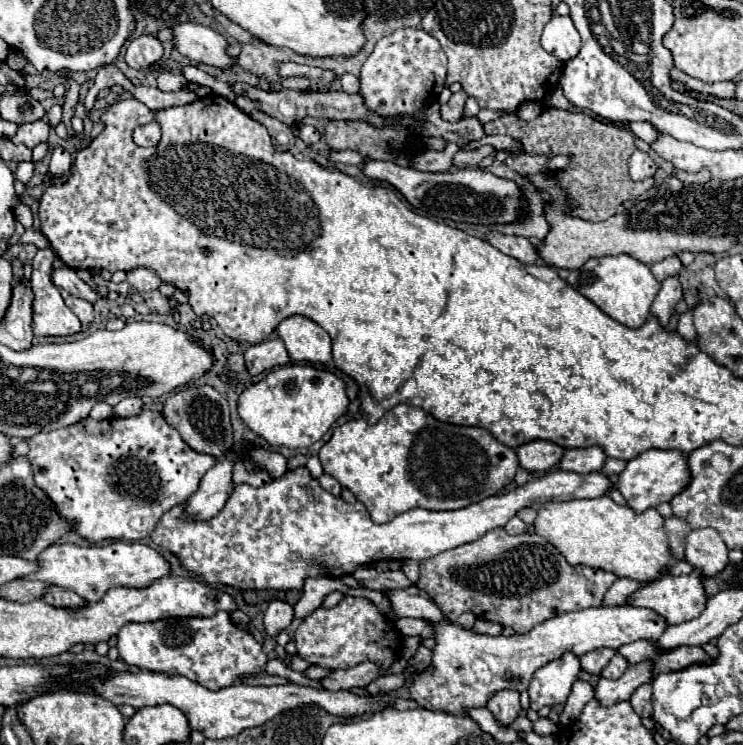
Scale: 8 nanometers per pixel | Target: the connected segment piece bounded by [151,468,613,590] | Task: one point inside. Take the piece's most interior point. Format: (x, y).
(275, 536)

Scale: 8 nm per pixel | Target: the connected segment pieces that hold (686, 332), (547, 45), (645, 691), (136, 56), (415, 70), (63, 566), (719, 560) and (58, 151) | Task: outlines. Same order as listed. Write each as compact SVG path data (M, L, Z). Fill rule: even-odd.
M685 312L685 314L681 314L681 318L679 318L679 328L677 328L677 334L681 334L687 342L693 342L695 340L695 336L697 336L697 332L695 332L695 326L693 326L693 316L691 316L691 312Z
M553 16L543 30L543 48L561 62L573 60L581 48L581 36L569 16Z
M643 684L637 688L637 692L631 696L631 706L641 718L649 718L653 712L651 706L651 684Z
M139 36L131 40L125 52L125 62L131 68L147 68L159 62L163 56L163 46L155 36Z
M403 28L381 38L361 70L361 94L369 110L381 116L405 116L427 108L445 88L447 56L431 34L421 28Z
M111 542L107 546L51 544L37 556L37 564L37 572L23 578L75 590L87 602L101 600L103 594L113 586L147 588L153 584L153 580L171 574L169 562L155 548L141 542Z
M713 528L691 530L687 536L685 560L705 576L715 576L727 566L727 546Z
M61 146L53 148L51 162L49 162L49 172L55 178L61 178L65 172L69 172L69 168L71 168L71 154L65 148L61 148Z

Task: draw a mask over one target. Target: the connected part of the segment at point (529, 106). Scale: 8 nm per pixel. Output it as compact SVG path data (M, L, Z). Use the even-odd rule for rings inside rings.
M527 102L527 104L523 104L523 108L519 108L517 116L519 116L521 120L533 120L533 118L537 118L541 112L543 112L541 102Z

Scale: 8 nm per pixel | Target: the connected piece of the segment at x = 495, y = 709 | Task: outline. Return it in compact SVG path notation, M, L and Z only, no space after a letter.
M501 690L487 702L487 708L489 708L489 712L495 718L495 722L501 728L509 728L515 722L515 718L519 716L519 710L521 710L521 706L519 706L519 692L515 692L515 690Z

